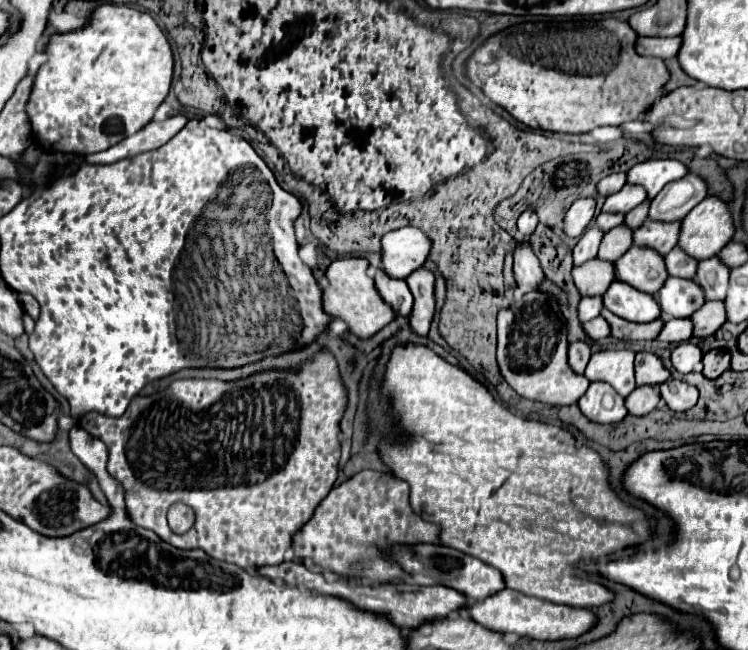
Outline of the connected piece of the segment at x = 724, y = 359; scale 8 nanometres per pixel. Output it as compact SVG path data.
M712 349L712 351L704 353L702 365L704 365L702 375L708 377L708 379L716 379L728 369L730 355L726 355L726 351L722 351L722 349Z

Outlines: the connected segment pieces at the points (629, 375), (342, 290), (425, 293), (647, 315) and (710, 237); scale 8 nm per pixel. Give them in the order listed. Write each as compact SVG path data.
M598 351L590 357L584 371L588 381L604 381L622 397L636 389L634 383L634 353L632 351Z
M360 257L336 259L326 269L328 285L322 289L322 309L326 311L326 315L344 321L348 325L348 331L360 339L374 335L394 319L390 307L386 307L382 299L378 299L378 291L374 291L374 281L366 275L366 269L368 269L366 259Z
M416 269L406 277L406 283L414 295L414 307L408 317L412 333L426 337L434 315L434 273L428 269Z
M614 281L602 299L608 311L632 323L650 323L660 315L660 307L652 295L636 291L620 281Z
M706 197L682 219L678 247L696 261L710 259L730 241L732 233L728 207L716 197Z

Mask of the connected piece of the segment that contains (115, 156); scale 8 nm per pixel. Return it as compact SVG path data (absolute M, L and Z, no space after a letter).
M174 115L174 117L168 117L168 119L160 121L160 123L158 121L150 121L140 131L136 131L134 135L130 135L130 137L122 139L120 143L112 145L110 149L94 153L94 155L86 155L84 163L110 165L110 163L116 163L120 159L134 157L134 155L146 153L150 149L158 149L166 141L170 141L184 127L186 121L188 119L184 115Z

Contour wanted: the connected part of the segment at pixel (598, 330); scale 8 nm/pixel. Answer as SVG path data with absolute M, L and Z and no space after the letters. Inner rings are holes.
M596 317L588 323L582 323L582 329L584 329L586 337L592 339L592 341L598 341L598 339L604 339L604 337L610 335L610 327L602 317Z

